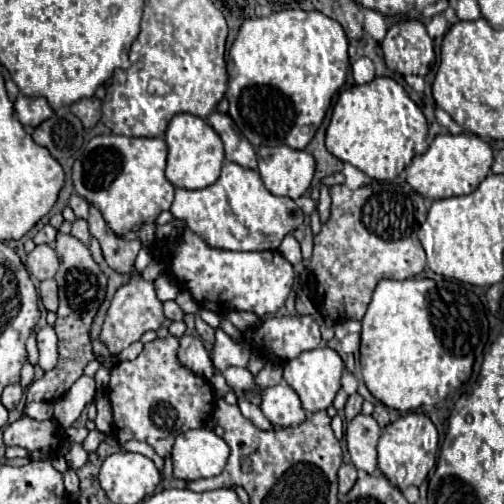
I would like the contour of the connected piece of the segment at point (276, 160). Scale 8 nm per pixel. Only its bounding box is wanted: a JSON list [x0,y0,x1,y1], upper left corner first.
[258,145,316,199]

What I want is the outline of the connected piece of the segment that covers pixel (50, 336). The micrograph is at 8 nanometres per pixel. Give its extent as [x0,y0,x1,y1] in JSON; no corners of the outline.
[38,325,58,371]

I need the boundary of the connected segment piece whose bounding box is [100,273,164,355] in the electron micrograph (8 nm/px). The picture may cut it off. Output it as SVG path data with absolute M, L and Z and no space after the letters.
M134 273L126 285L122 285L116 295L114 301L108 309L104 327L102 327L102 343L110 349L112 355L118 355L122 349L126 349L130 343L140 341L140 337L146 331L156 331L160 329L160 325L164 323L164 313L162 313L162 303L156 299L156 289L150 281L144 281L138 273Z

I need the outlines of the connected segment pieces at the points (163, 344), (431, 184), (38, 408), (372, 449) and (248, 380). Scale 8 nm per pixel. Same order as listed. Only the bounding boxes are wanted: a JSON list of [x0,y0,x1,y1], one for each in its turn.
[[108,339,214,457],[406,135,492,201],[24,401,52,419],[346,415,380,473],[222,367,254,391]]

